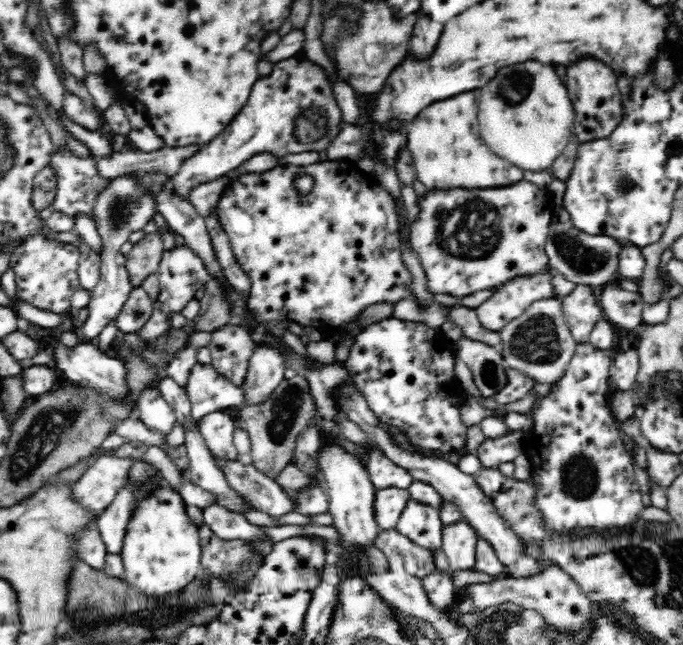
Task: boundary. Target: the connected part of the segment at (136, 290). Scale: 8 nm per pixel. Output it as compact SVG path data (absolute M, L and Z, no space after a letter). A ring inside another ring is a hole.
M134 287L116 319L119 334L140 330L152 314L152 302L141 287Z

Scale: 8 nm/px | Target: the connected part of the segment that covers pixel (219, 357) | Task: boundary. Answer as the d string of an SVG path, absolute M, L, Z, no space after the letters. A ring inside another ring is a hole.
M234 323L211 333L210 364L234 384L243 384L257 341L244 326Z

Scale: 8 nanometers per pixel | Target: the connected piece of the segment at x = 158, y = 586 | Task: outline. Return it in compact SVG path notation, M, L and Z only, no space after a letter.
M169 486L158 489L154 496L138 507L128 524L121 558L124 572L121 576L131 587L144 594L166 596L186 588L202 573L199 528L191 522L185 510L185 502Z

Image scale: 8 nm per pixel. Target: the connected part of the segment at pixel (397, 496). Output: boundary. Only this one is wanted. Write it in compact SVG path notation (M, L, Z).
M377 489L373 507L375 522L380 530L395 529L408 500L411 500L408 489Z

